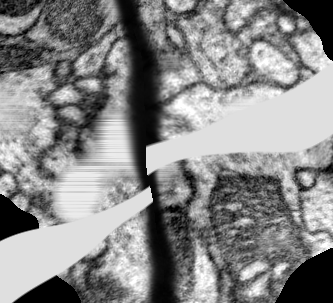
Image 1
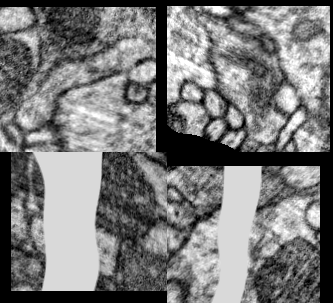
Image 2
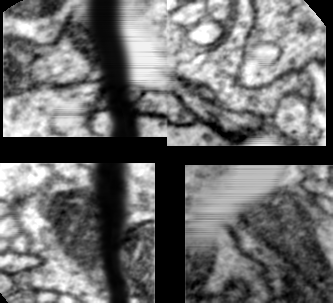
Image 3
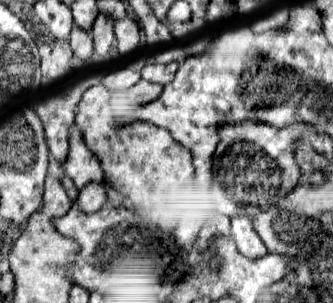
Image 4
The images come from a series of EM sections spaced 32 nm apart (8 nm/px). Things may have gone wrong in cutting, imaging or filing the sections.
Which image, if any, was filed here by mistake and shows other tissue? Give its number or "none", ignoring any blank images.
none

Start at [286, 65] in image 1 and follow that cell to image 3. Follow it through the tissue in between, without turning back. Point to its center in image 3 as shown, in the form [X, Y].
[291, 121]

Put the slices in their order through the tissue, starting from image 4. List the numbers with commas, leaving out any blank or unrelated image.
4, 3, 2, 1

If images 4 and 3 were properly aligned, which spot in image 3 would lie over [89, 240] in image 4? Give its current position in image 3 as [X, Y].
[58, 182]

